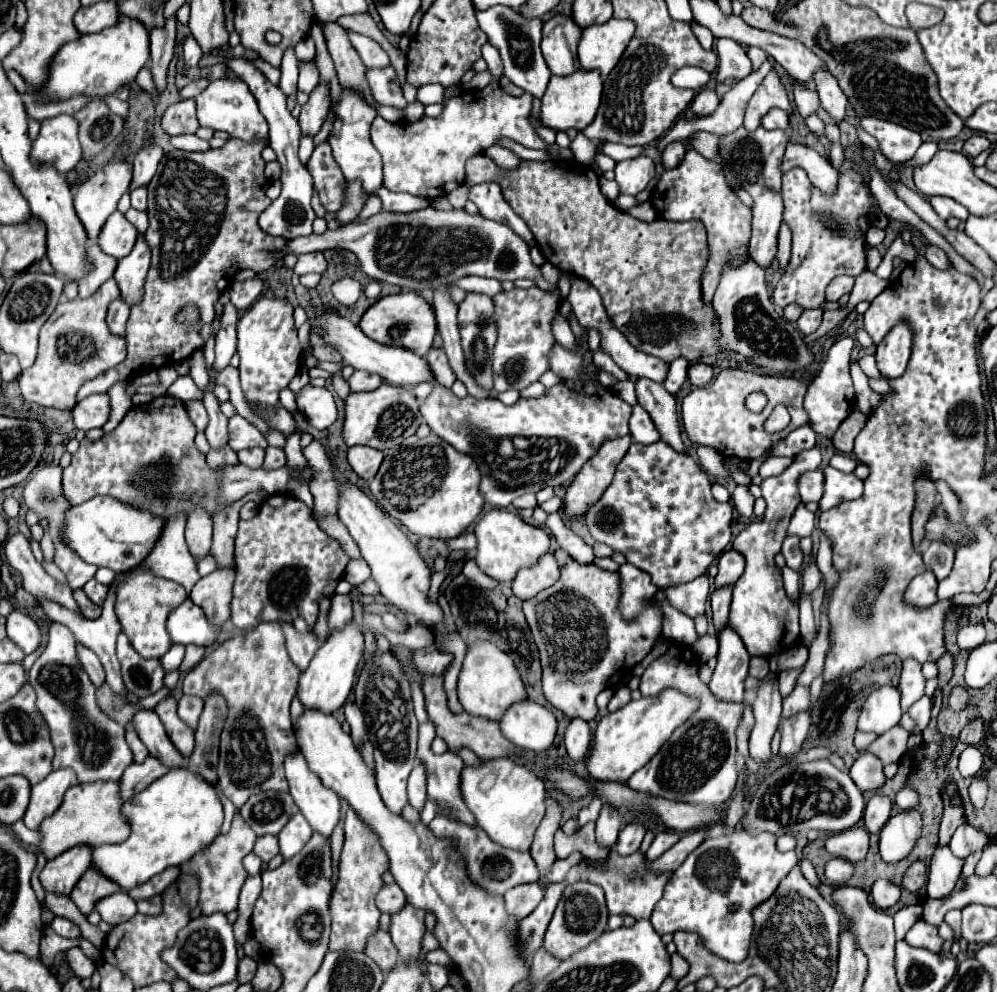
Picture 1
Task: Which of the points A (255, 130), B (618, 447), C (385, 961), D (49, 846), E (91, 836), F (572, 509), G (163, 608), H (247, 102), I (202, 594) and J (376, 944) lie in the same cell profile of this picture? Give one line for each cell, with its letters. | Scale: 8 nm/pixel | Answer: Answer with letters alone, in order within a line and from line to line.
A H
B F
C J
D E
G
I

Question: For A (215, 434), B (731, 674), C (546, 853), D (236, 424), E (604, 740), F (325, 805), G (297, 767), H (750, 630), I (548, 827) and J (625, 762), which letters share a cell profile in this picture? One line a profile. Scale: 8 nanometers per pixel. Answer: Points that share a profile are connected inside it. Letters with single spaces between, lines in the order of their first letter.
A
B
C I
D
E J
F G
H

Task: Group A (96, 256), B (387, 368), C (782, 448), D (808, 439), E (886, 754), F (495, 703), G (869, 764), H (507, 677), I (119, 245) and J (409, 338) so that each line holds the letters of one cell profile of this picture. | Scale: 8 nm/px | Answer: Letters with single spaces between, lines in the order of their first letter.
A
B
C D
E
F H
G
I
J

